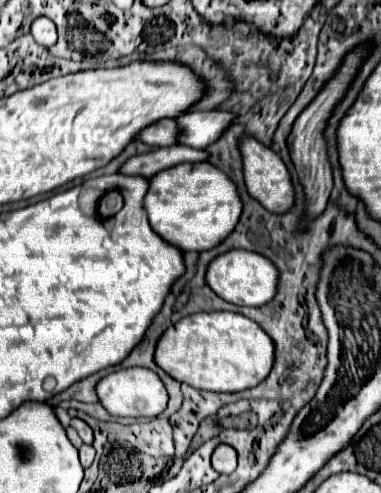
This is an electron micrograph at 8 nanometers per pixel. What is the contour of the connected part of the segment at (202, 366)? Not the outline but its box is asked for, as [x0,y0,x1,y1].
[155,313,275,393]

